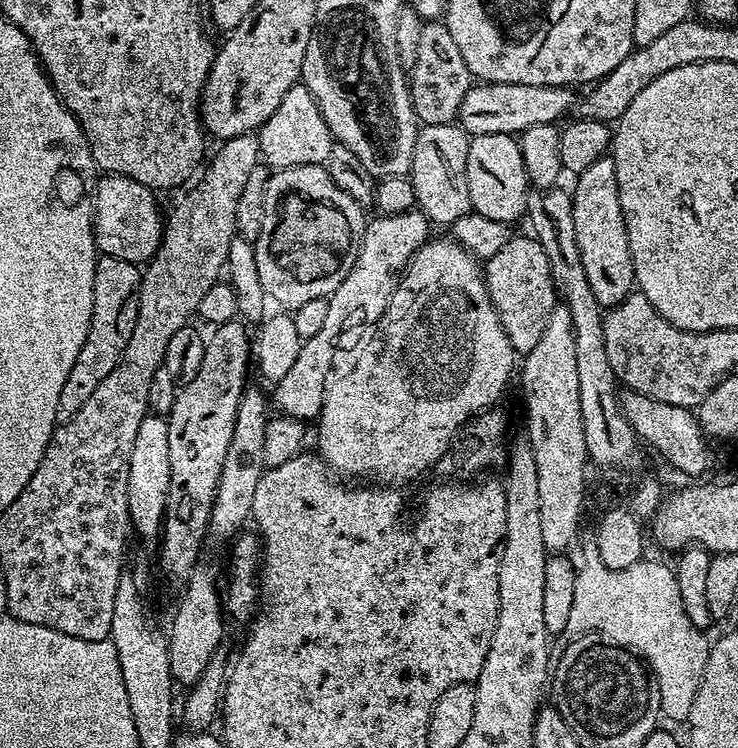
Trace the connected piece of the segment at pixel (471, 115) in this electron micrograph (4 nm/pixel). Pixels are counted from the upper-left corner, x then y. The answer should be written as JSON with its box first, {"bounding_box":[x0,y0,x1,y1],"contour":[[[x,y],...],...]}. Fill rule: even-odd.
{"bounding_box":[458,82,578,137],"contour":[[[476,82],[462,99],[458,123],[469,137],[481,136],[482,134],[516,136],[530,130],[530,126],[556,124],[563,121],[569,115],[567,112],[571,108],[573,111],[578,100],[578,96],[572,92],[575,91],[571,87]]]}

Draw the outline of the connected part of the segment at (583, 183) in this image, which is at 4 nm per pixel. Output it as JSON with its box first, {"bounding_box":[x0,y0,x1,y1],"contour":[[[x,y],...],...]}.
{"bounding_box":[571,155,636,310],"contour":[[[611,155],[603,156],[598,162],[594,162],[594,166],[589,166],[588,169],[579,172],[575,180],[576,188],[571,189],[574,238],[576,239],[574,251],[580,256],[582,270],[586,270],[586,278],[594,290],[594,298],[598,298],[601,309],[611,310],[617,308],[633,292],[636,283],[630,242],[626,234],[626,222],[622,214],[622,202],[618,198],[616,167]]]}

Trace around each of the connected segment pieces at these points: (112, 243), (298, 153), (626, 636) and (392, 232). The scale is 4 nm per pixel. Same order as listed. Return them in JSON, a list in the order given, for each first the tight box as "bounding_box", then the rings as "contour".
[{"bounding_box":[92,174,165,266],"contour":[[[104,174],[95,181],[92,196],[92,229],[97,253],[143,266],[152,259],[164,236],[165,217],[156,205],[157,193],[134,178]]]},{"bounding_box":[258,83,333,170],"contour":[[[298,83],[282,98],[278,110],[266,118],[266,122],[258,130],[260,154],[263,163],[269,169],[279,170],[294,166],[310,166],[311,164],[327,165],[330,150],[333,146],[332,131],[318,108],[314,94],[304,83]]]},{"bounding_box":[567,546,710,721],"contour":[[[588,546],[584,552],[584,561],[581,564],[579,562],[576,568],[574,602],[570,609],[567,631],[573,637],[597,632],[617,648],[631,650],[650,669],[654,687],[660,695],[661,713],[672,720],[687,721],[690,706],[694,706],[694,694],[698,694],[698,686],[706,670],[710,640],[704,637],[707,635],[701,629],[690,622],[690,618],[686,618],[686,610],[682,607],[682,594],[678,594],[676,574],[669,565],[667,568],[656,560],[645,558],[634,566],[626,566],[626,570],[610,570],[610,566],[602,562],[596,547]]]},{"bounding_box":[270,210,430,422],"contour":[[[418,210],[403,212],[397,216],[377,215],[377,220],[367,225],[364,241],[360,247],[350,274],[327,297],[330,311],[326,317],[326,326],[314,334],[314,338],[304,341],[302,350],[286,378],[275,381],[276,393],[270,400],[277,413],[290,416],[301,422],[315,421],[322,410],[324,391],[328,381],[328,372],[332,369],[334,358],[345,348],[355,348],[363,344],[366,337],[380,323],[386,306],[394,294],[396,285],[412,255],[429,239],[430,221]]]}]

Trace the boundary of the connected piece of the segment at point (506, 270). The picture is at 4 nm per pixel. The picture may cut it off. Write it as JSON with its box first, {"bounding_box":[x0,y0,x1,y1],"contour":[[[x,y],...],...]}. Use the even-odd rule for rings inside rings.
{"bounding_box":[483,235,558,354],"contour":[[[513,235],[506,246],[502,246],[502,250],[498,250],[498,254],[494,254],[494,258],[486,261],[483,270],[484,284],[488,288],[490,302],[494,302],[494,310],[506,330],[506,338],[510,338],[510,346],[517,354],[526,354],[530,350],[534,350],[538,338],[542,338],[542,330],[546,330],[550,310],[554,310],[554,306],[558,302],[556,285],[552,283],[550,274],[550,262],[546,258],[542,246],[531,235]]]}

